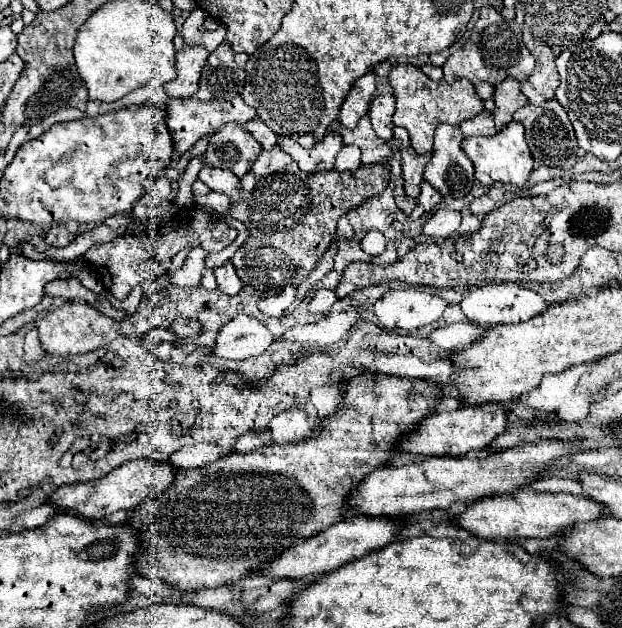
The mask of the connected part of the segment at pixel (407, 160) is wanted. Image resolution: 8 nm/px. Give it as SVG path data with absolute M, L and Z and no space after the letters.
M395 128L393 130L393 142L399 146L399 152L401 152L401 168L403 168L403 188L405 188L405 194L409 198L417 198L419 194L419 186L423 182L423 170L425 170L425 164L429 162L429 156L421 156L417 154L413 148L411 148L411 142L407 138L407 130L405 128Z

